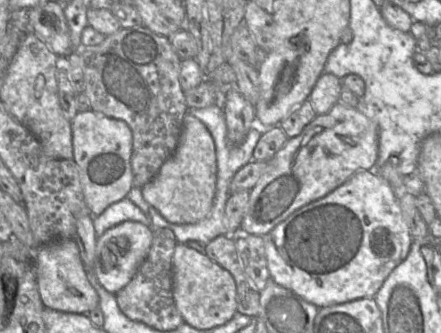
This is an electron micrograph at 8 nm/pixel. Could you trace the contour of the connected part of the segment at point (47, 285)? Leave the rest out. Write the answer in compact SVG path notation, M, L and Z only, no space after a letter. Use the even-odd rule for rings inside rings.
M74 239L58 240L40 247L35 275L44 307L78 314L87 314L99 307L98 293L87 278L87 269L83 265Z

